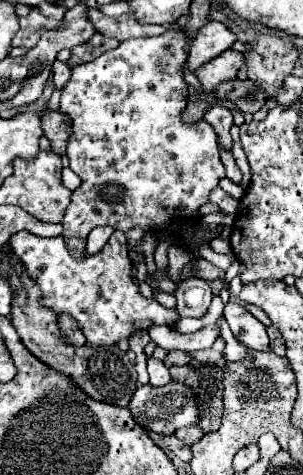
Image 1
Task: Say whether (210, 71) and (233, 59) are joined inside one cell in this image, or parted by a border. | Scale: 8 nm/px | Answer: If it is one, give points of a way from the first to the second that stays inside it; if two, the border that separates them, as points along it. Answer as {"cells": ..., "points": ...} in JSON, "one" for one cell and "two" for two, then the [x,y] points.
{"cells":"one","points":[[221,68]]}

